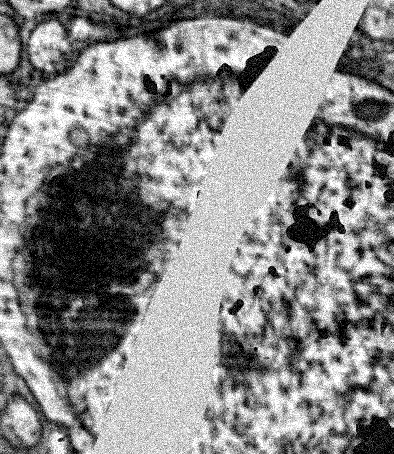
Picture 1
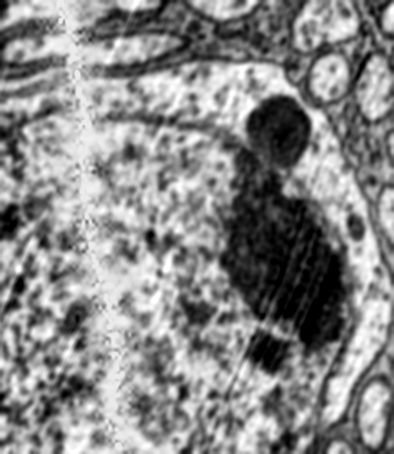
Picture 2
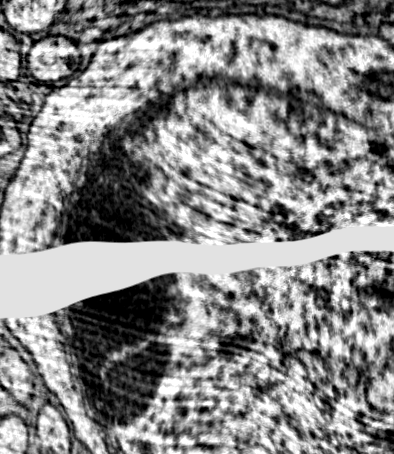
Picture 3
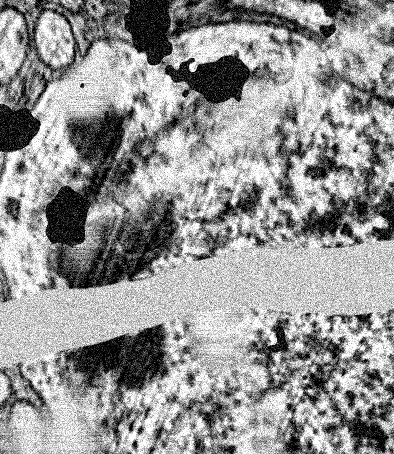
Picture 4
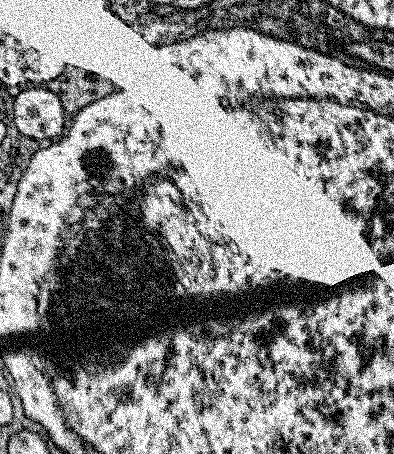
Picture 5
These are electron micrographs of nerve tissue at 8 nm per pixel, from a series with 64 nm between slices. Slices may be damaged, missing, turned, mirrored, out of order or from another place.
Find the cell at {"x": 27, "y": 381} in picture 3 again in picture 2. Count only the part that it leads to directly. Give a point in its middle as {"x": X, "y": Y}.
{"x": 373, "y": 412}

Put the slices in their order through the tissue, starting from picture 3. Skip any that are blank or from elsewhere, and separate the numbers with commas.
3, 1, 5, 4, 2

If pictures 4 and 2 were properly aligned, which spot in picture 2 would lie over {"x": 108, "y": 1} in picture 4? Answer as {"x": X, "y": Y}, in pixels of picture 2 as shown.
{"x": 268, "y": 24}

